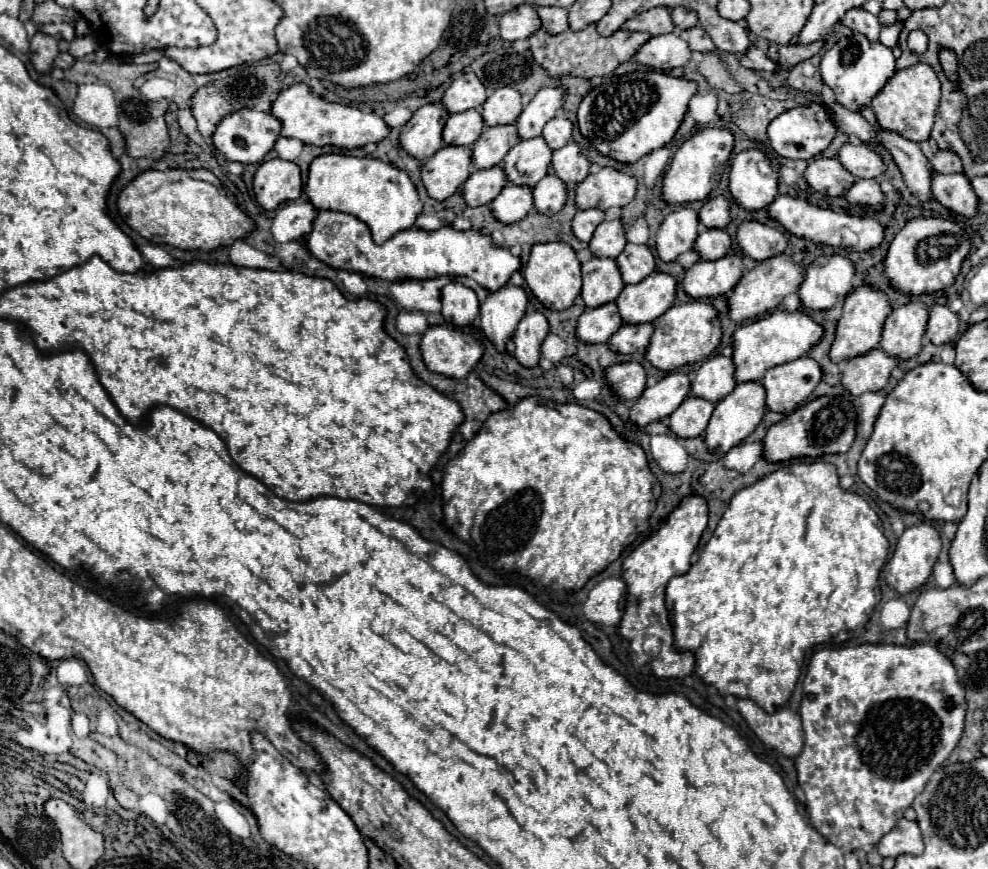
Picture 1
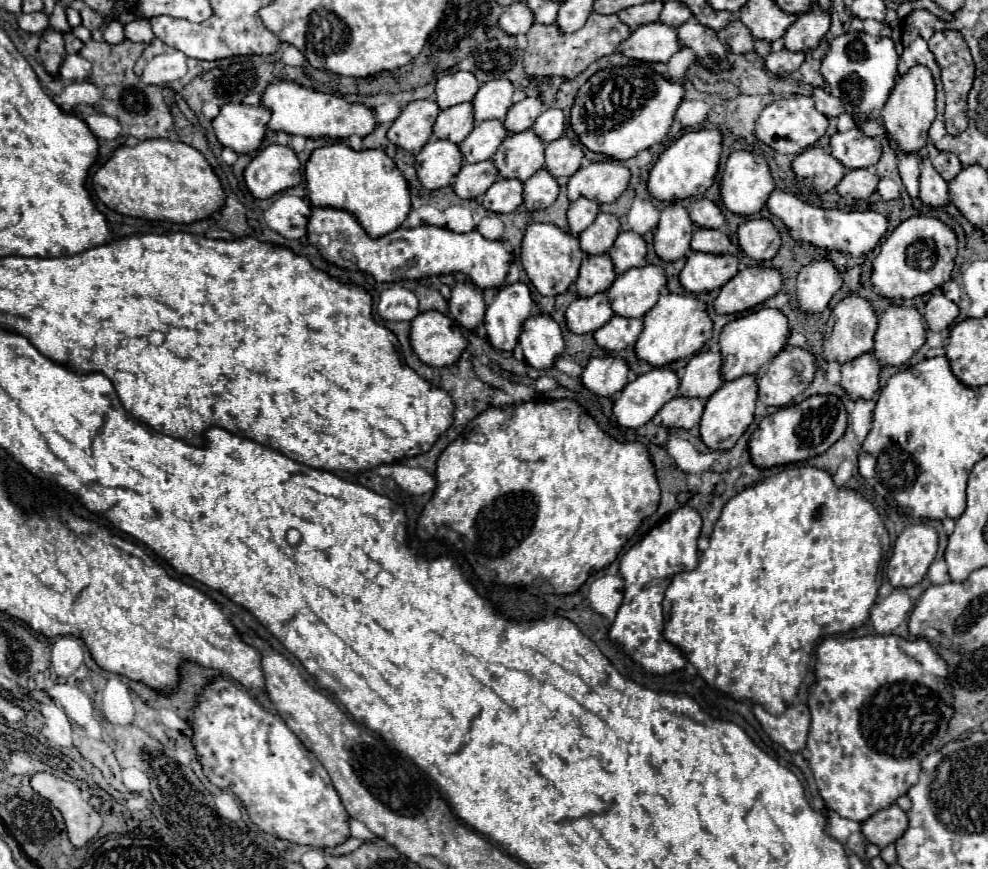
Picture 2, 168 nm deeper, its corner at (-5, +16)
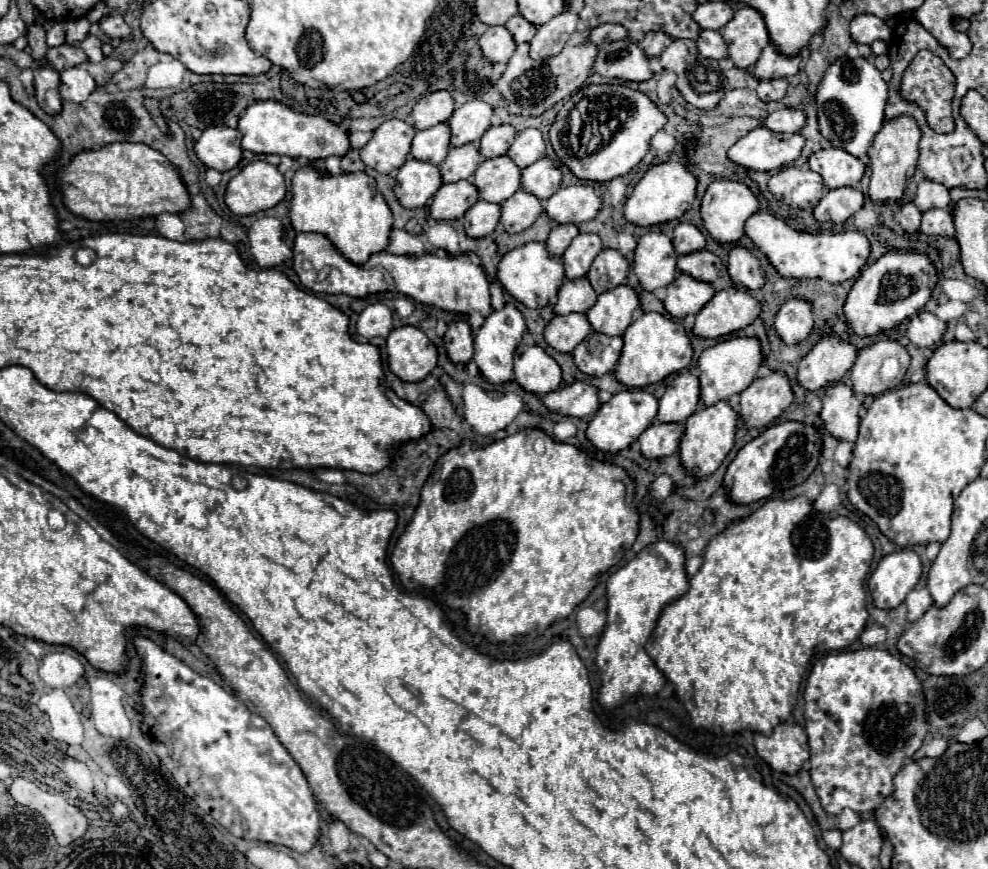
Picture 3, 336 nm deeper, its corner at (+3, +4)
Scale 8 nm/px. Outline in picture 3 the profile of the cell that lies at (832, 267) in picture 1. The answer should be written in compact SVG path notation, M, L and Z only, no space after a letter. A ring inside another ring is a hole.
M800 296L788 298L780 312L776 314L774 320L776 332L782 336L786 344L796 344L804 340L812 328L814 328L814 318L812 318L812 308L808 300L802 300Z

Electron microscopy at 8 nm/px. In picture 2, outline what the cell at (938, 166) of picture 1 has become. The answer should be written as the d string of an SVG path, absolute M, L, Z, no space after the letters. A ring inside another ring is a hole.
M938 152L936 156L932 156L932 166L946 182L950 182L962 170L958 156L950 152Z

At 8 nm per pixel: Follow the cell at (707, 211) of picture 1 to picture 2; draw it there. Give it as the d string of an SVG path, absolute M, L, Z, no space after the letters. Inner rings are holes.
M700 198L692 204L690 218L694 220L698 228L722 228L724 226L724 216L720 208L708 198Z

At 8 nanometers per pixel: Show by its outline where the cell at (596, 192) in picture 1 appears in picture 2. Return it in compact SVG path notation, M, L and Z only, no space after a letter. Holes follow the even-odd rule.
M606 160L576 170L568 180L568 200L588 198L598 204L614 202L628 186L630 170L622 162Z

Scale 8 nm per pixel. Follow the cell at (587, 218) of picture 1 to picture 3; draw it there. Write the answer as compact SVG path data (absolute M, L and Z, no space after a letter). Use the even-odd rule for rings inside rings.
M568 222L568 224L558 224L558 226L552 228L552 232L550 232L548 240L546 240L546 246L548 246L548 250L550 250L552 254L562 256L562 254L566 252L566 248L570 246L570 242L572 242L578 234L580 234L580 230L578 230L576 224L572 224L572 222Z

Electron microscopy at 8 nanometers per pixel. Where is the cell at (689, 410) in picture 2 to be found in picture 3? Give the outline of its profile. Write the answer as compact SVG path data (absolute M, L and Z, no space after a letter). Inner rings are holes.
M658 422L640 434L638 444L646 458L664 458L678 450L686 426L678 422Z

